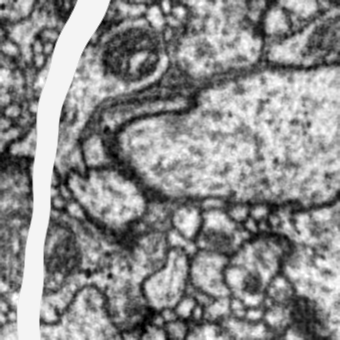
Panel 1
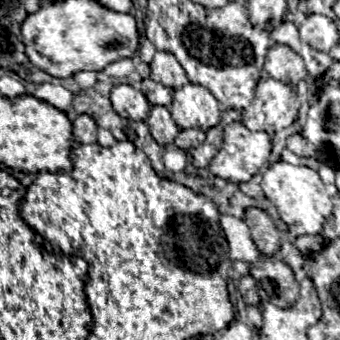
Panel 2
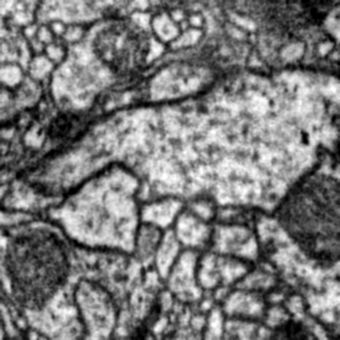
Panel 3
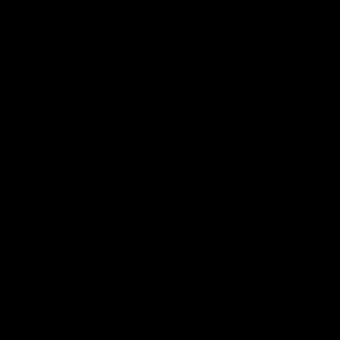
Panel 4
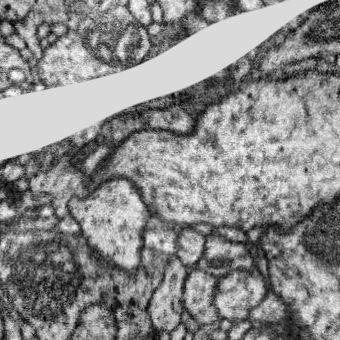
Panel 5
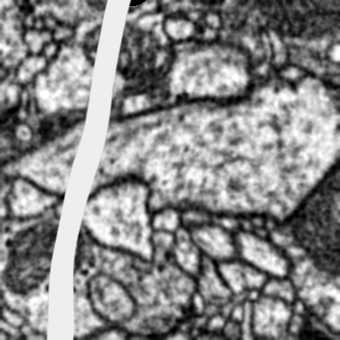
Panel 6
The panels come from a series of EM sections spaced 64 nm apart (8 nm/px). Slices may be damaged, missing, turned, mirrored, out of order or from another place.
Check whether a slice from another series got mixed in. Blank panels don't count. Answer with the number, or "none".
2

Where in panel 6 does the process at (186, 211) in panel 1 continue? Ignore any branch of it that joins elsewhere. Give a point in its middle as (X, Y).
(217, 244)

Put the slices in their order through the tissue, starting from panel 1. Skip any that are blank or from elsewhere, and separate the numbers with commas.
1, 5, 3, 6

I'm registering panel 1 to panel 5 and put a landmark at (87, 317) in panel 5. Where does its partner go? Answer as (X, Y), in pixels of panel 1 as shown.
(83, 293)

